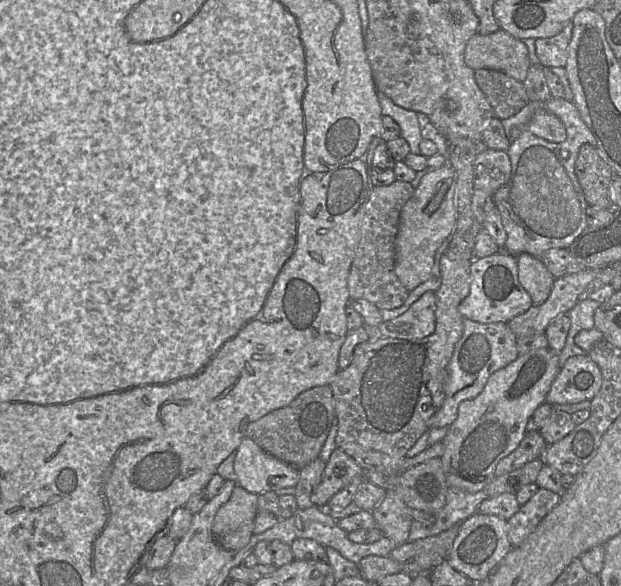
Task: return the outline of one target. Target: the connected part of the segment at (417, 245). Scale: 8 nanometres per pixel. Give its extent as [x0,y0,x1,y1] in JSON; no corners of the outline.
[395,164,456,292]

